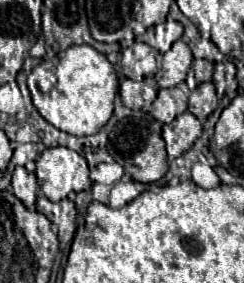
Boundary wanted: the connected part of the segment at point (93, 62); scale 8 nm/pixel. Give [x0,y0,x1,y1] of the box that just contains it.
[27,44,119,136]

